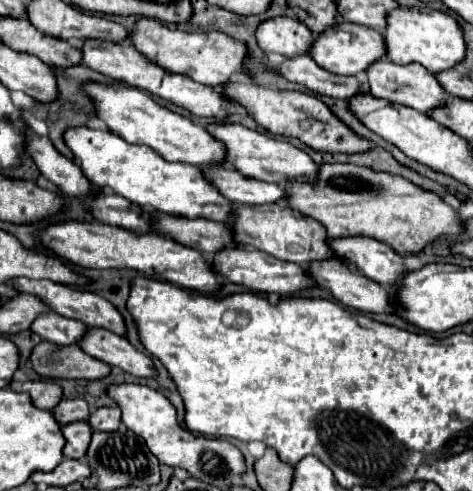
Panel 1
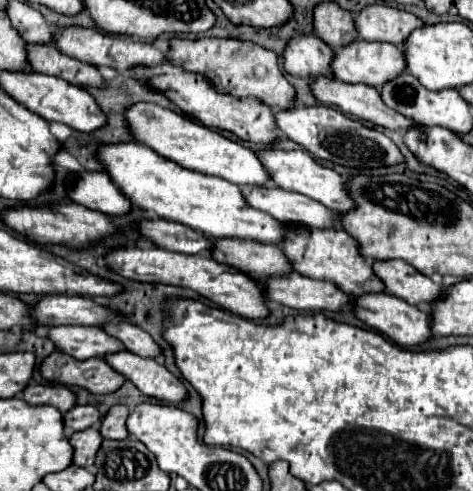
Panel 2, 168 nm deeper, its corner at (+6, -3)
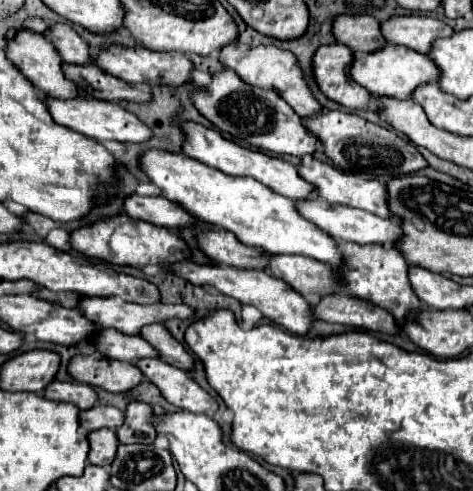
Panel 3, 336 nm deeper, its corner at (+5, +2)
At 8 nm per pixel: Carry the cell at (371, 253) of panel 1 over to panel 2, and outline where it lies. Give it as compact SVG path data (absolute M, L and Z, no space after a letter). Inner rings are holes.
M374 261L374 271L386 285L386 293L396 295L410 305L436 303L444 297L444 287L422 275L404 261Z

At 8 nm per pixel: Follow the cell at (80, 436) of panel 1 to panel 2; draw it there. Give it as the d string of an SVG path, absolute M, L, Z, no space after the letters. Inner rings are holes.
M98 427L78 431L70 437L70 443L74 447L74 465L78 467L92 467L94 455L98 453L98 447L102 445L102 435Z

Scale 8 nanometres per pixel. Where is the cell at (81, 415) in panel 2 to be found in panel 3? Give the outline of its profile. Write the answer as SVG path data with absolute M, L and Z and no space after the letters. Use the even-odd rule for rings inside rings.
M93 406L91 410L79 412L79 424L87 430L99 430L99 428L117 428L123 422L123 412L113 406Z

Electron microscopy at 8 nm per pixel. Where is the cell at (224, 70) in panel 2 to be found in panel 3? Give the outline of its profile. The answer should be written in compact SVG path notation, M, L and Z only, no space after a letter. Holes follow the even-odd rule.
M235 42L227 44L219 50L219 62L223 64L223 68L229 68L233 72L237 72L237 76L251 86L257 88L265 88L265 90L275 90L293 110L295 114L299 114L301 118L311 116L313 112L319 112L319 102L315 100L315 96L311 94L311 90L307 88L301 70L297 68L295 56L287 50L281 50L277 46L255 46L249 48L247 52L243 52Z

